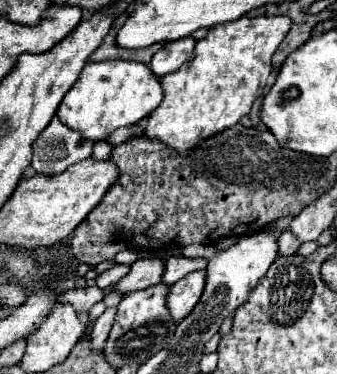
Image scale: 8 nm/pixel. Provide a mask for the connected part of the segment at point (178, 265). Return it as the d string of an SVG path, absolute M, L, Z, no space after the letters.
M171 256L165 260L165 276L163 276L163 282L167 284L175 284L177 280L185 278L189 272L195 272L195 270L206 269L208 261L205 258L185 258L185 256Z

